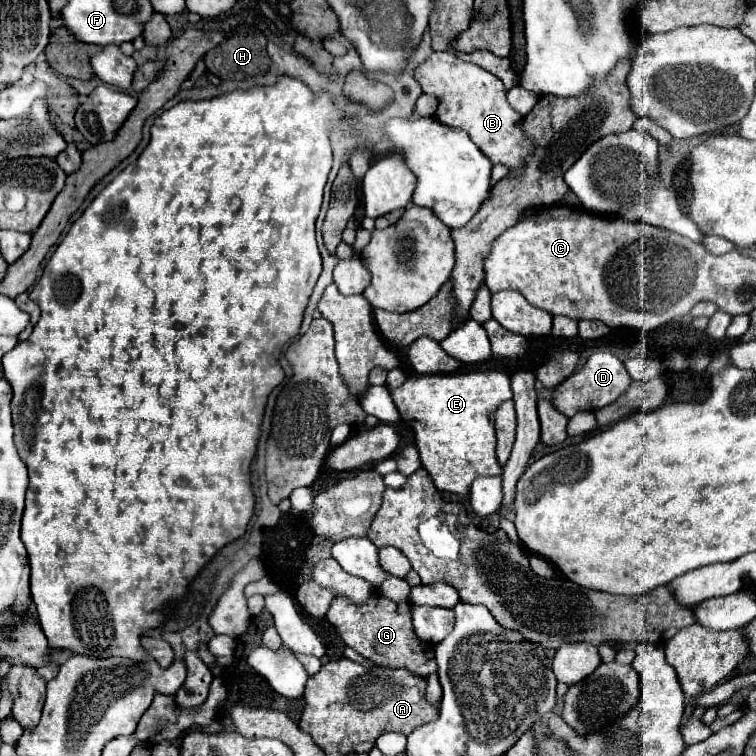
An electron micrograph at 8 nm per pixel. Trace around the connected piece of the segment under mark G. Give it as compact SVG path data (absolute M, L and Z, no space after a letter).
M374 591L366 605L352 605L352 601L348 601L346 597L336 597L326 613L326 619L338 629L342 641L348 647L352 647L356 653L380 667L406 667L408 671L420 677L436 673L434 645L420 641L420 637L416 637L408 601L396 603L384 597L380 591Z

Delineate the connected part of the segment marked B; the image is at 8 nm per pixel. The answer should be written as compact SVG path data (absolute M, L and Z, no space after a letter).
M432 53L416 71L416 81L422 91L438 99L436 119L448 127L458 127L468 131L472 141L484 151L484 155L496 165L504 163L510 171L518 169L524 157L530 155L532 145L524 137L520 123L522 117L510 107L506 99L506 89L492 73L466 63L452 53Z

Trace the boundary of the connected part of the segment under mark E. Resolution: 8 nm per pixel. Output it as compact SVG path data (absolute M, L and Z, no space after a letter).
M472 371L472 373L454 373L454 375L414 375L404 387L394 389L392 399L402 415L402 419L414 429L416 447L420 453L422 467L428 471L430 479L438 491L468 495L470 485L476 477L502 475L502 467L496 461L496 433L492 413L508 399L512 399L510 377L504 371Z

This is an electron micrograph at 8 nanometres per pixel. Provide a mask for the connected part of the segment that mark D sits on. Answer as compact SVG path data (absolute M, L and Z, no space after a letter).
M594 353L584 367L580 367L572 377L568 377L554 389L552 405L566 417L574 417L578 411L598 411L616 401L630 383L632 379L618 357L610 353Z

